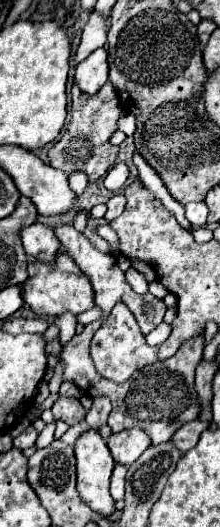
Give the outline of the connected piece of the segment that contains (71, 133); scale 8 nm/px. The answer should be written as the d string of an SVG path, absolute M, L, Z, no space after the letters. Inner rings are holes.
M109 81L94 95L80 91L78 85L74 83L72 85L72 119L62 139L48 151L50 165L68 175L74 171L84 171L88 173L90 183L106 175L110 167L114 167L116 155L118 155L118 147L110 143L110 137L118 129L118 117L122 111L118 93Z

